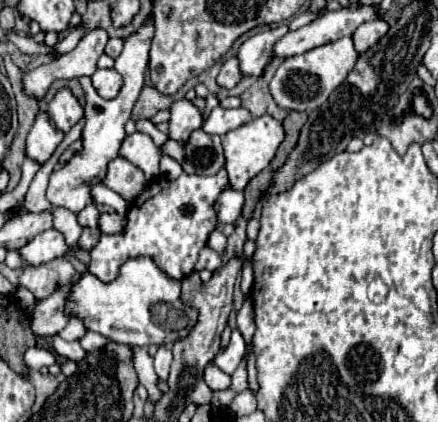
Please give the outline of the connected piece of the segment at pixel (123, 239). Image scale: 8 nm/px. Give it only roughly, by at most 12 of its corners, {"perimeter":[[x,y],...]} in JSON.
{"perimeter":[[213,177],[153,181],[125,231],[101,235],[87,269],[119,277],[151,257],[173,279],[195,271],[217,227]]}

